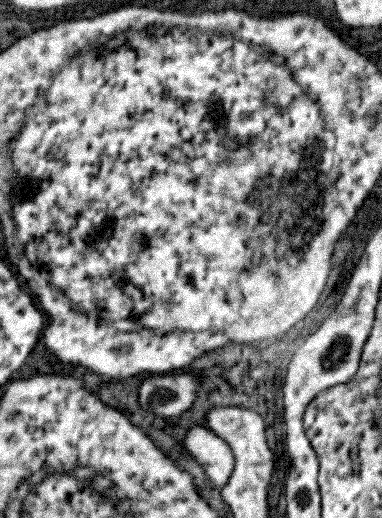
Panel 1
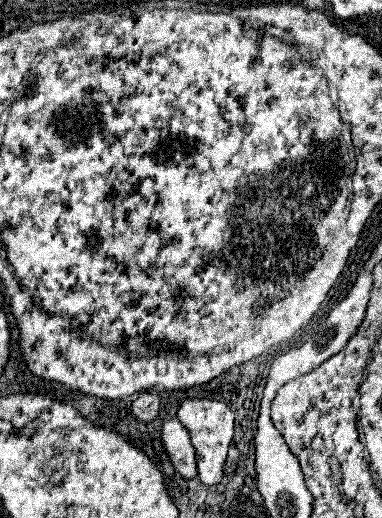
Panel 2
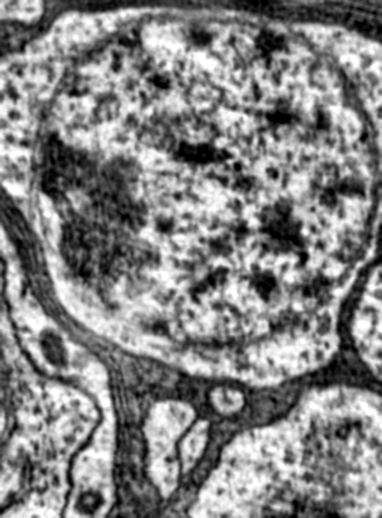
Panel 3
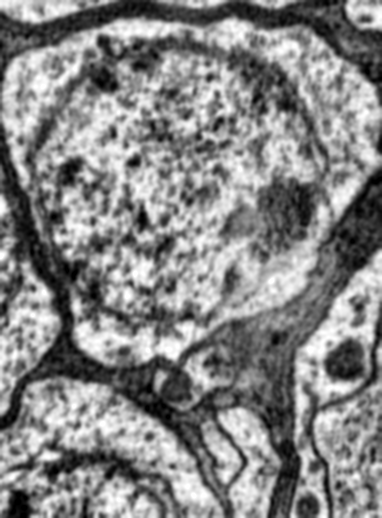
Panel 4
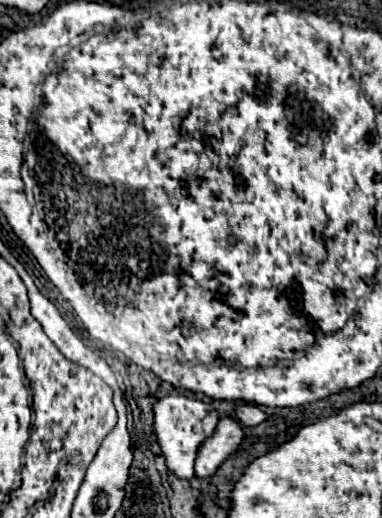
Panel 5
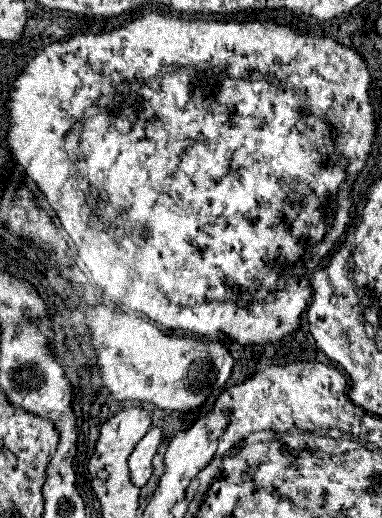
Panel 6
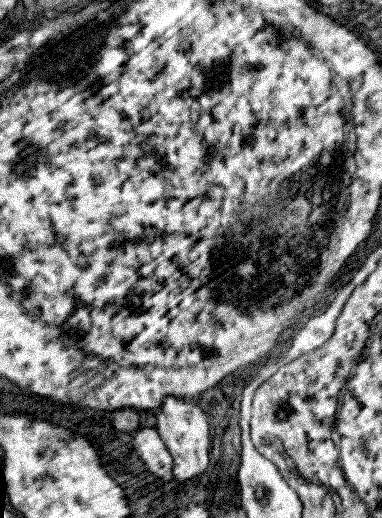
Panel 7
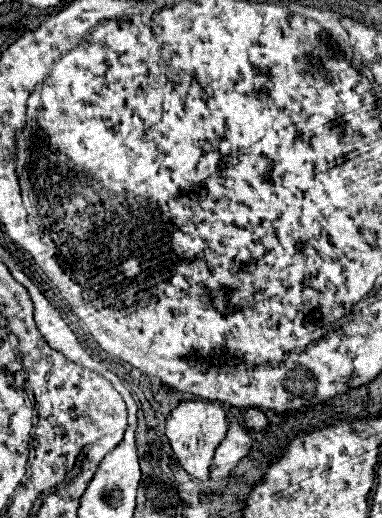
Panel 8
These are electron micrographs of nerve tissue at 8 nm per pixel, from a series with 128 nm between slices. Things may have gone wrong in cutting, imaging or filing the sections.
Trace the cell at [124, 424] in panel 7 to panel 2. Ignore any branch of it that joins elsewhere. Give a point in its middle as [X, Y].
[146, 407]

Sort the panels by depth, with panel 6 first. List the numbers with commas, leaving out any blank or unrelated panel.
6, 4, 1, 3, 2, 5, 8, 7

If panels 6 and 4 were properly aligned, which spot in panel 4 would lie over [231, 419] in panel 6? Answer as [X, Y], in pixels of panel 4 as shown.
[146, 423]

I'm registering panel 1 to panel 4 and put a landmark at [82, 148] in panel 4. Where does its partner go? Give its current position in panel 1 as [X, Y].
[73, 139]

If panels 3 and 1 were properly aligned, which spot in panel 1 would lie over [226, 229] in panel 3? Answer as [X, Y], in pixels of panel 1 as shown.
[150, 222]

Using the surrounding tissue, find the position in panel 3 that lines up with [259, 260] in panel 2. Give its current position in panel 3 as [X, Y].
[118, 264]

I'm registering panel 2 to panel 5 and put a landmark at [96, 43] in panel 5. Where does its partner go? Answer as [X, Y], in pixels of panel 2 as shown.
[280, 41]

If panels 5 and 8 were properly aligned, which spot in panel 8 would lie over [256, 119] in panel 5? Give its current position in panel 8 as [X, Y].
[260, 123]

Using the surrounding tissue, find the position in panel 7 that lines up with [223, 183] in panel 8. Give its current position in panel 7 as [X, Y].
[171, 183]

